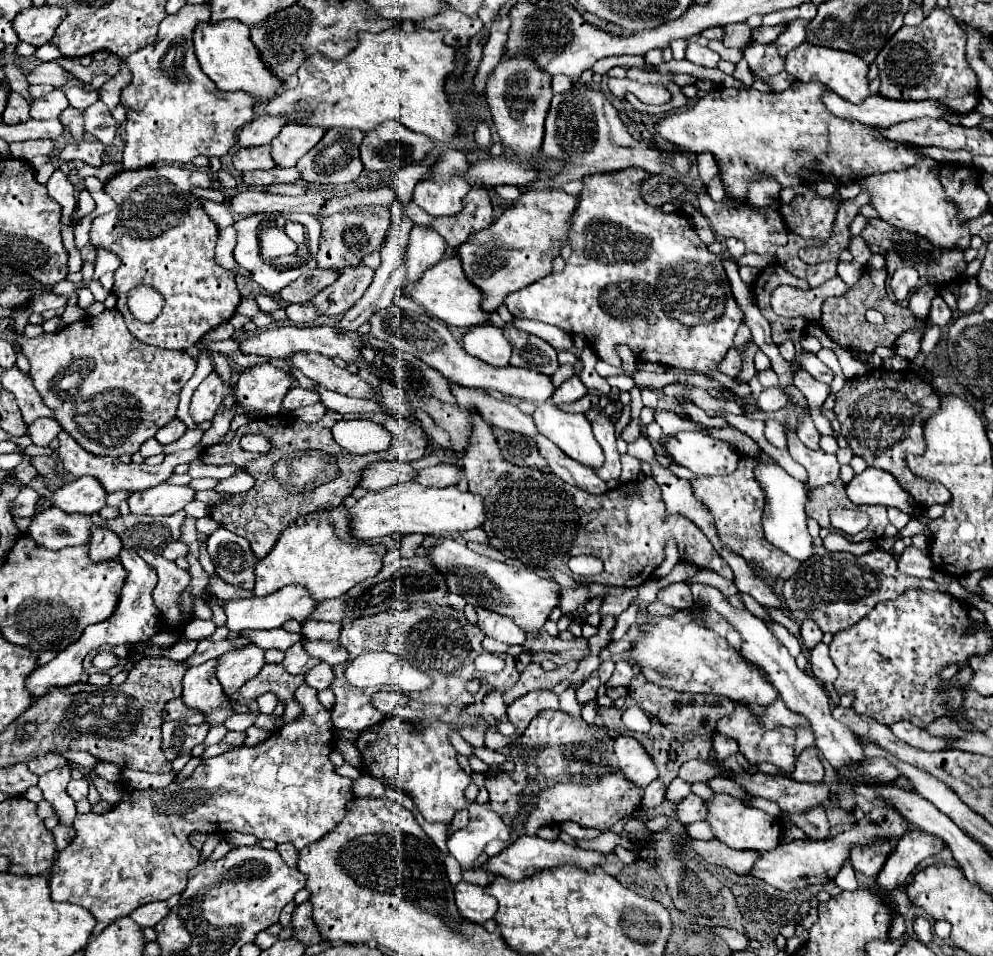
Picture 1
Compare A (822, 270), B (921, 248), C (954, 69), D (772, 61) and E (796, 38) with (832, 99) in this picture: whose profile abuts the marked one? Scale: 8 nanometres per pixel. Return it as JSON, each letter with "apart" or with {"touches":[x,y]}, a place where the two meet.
{"A":"apart","B":"apart","C":{"touches":[918,100]},"D":"apart","E":"apart"}

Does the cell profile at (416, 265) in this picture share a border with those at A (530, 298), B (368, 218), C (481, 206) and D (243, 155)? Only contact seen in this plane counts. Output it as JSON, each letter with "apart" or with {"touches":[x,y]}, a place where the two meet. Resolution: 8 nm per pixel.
{"A":"apart","B":"apart","C":{"touches":[435,230]},"D":"apart"}

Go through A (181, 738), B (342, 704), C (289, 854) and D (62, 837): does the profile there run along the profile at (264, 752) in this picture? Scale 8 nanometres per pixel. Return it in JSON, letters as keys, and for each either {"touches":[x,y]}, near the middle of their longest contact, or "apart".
{"A":"apart","B":{"touches":[330,718]},"C":{"touches":[290,843]},"D":{"touches":[75,832]}}

